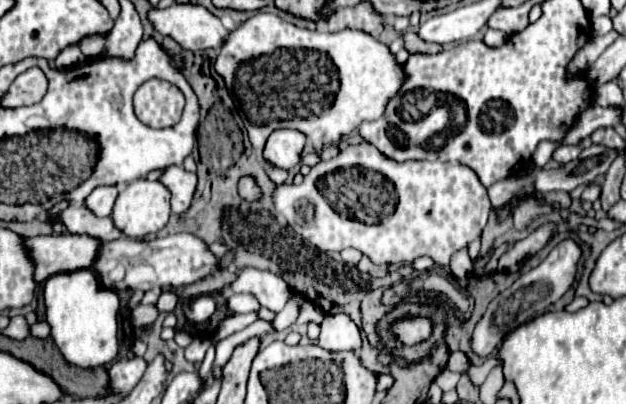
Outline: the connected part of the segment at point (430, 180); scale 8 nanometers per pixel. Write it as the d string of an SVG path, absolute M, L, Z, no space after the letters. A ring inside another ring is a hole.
M360 143L340 151L330 161L320 161L310 169L300 185L280 185L276 189L276 213L286 219L294 233L324 253L354 247L376 265L412 263L418 257L432 257L434 263L448 267L450 257L468 247L482 235L492 205L486 187L476 173L458 161L404 161L398 163L382 155L374 145ZM338 165L364 165L382 173L396 187L398 203L386 223L368 225L360 219L342 217L332 203L320 193L318 181L324 173L336 171Z

